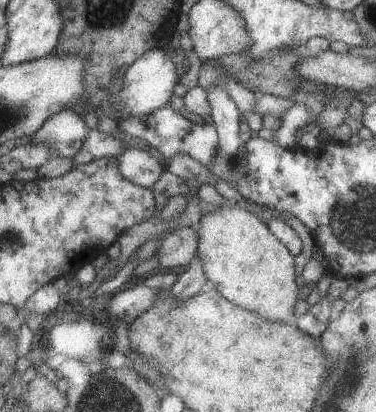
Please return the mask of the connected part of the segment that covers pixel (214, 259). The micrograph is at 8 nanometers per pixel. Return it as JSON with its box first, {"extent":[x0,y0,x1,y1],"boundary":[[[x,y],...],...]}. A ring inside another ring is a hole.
{"extent":[197,200,300,323],"boundary":[[[231,200],[219,207],[206,207],[197,227],[198,257],[203,260],[205,274],[230,302],[277,322],[296,323],[295,306],[300,287],[295,272],[295,256],[271,232],[268,224]]]}

